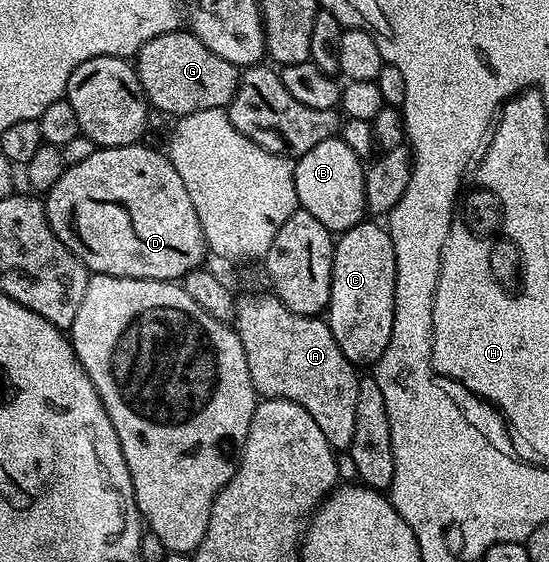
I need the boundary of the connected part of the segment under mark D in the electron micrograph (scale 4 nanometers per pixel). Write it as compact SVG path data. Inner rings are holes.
M146 143L136 145L125 145L124 147L101 147L95 148L84 163L67 165L64 175L56 179L56 183L50 188L50 192L45 194L44 204L46 207L46 218L52 227L52 231L77 257L82 260L91 274L107 273L113 277L135 277L136 279L148 279L149 281L172 281L177 282L183 277L187 277L194 269L203 264L202 261L208 257L204 231L200 227L200 219L196 219L196 207L192 207L192 199L188 199L188 191L184 188L184 183L180 180L180 175L176 175L176 167L172 167L169 156L165 152L157 153L154 149L149 149Z

